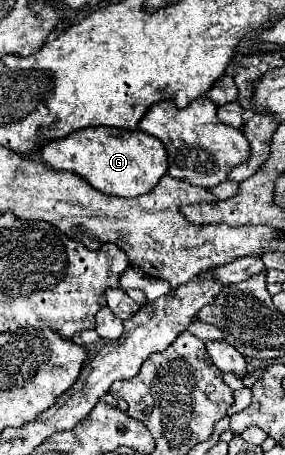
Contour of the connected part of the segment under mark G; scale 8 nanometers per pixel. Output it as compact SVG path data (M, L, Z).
M87 127L65 139L51 141L39 151L43 161L53 169L67 169L87 179L95 189L107 195L139 197L149 193L167 173L165 145L143 131L123 131L115 127Z

